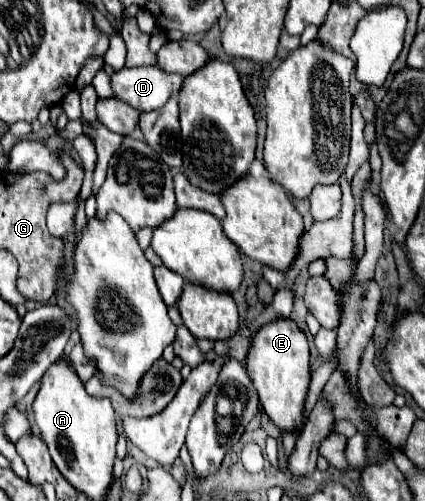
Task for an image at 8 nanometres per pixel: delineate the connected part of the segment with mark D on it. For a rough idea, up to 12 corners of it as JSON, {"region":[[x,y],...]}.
{"region":[[123,67],[113,97],[137,111],[161,109],[181,83],[157,67]]}

